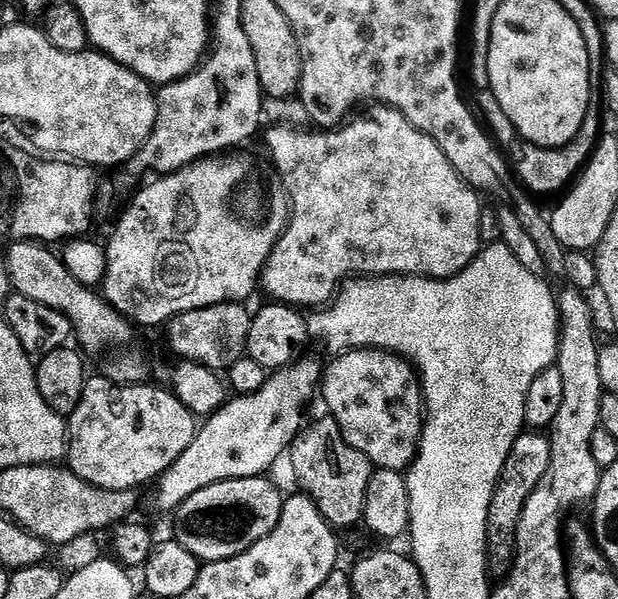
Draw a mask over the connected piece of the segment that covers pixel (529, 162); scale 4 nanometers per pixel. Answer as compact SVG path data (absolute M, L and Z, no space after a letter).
M492 92L480 93L479 99L481 99L482 112L480 115L483 117L488 131L495 137L496 143L503 149L516 179L530 193L536 194L538 197L549 196L552 192L560 193L562 190L568 189L576 181L585 165L589 163L599 143L599 132L596 132L592 126L586 126L567 146L541 148L538 144L527 142L517 133L515 126L507 118L507 114L503 114L503 106L499 106L499 102Z

